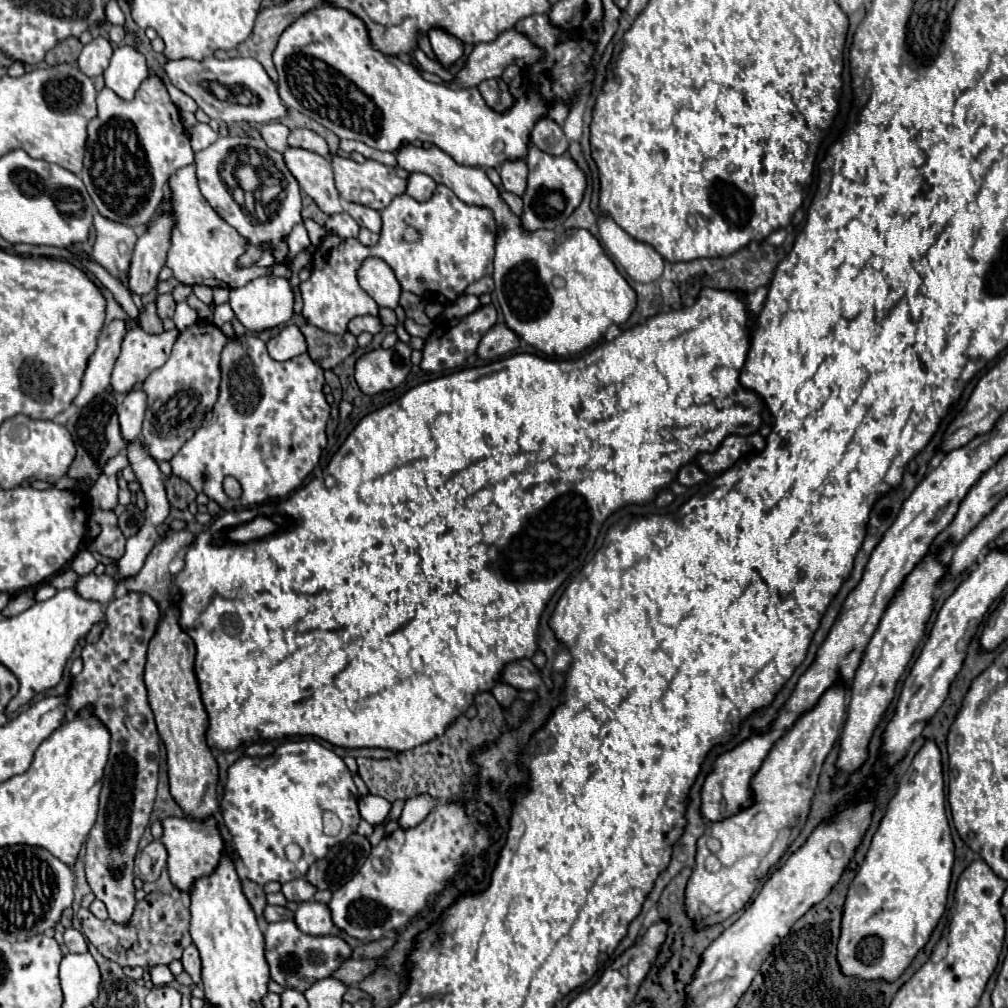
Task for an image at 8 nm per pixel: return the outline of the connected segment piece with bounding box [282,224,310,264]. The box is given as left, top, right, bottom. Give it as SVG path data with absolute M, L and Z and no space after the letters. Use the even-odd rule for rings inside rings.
M296 224L292 228L292 232L288 234L288 254L286 254L286 258L282 262L290 264L294 260L294 256L300 254L302 250L306 250L308 246L310 246L310 238L308 238L308 232L306 232L304 224Z

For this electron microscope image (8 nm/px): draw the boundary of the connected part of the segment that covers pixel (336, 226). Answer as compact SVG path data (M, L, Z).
M346 212L328 216L324 228L326 228L330 234L336 234L336 236L340 236L340 238L356 238L356 236L358 236L358 230L360 230L360 226L356 224L356 220L354 220L350 214L346 214Z

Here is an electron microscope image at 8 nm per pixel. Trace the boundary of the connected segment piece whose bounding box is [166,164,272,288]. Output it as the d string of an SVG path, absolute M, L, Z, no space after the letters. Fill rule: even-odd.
M190 164L170 178L178 224L172 232L172 248L168 250L166 266L172 268L174 278L188 286L204 284L210 288L240 288L258 276L268 276L272 268L256 264L242 268L238 264L238 258L248 250L248 240L242 238L230 224L226 224L226 220L220 218L216 210L206 202L206 198L198 190L198 180L194 172L196 166Z

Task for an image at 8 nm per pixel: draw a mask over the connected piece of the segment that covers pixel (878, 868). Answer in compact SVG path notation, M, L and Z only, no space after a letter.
M926 740L926 744L914 756L906 774L902 776L898 792L888 802L888 810L882 818L878 832L872 838L864 864L850 884L842 916L842 934L838 940L838 962L842 966L842 972L866 980L886 978L888 982L892 982L894 978L898 978L910 966L916 952L924 948L934 926L946 910L952 864L954 842L944 810L942 756L936 742Z

